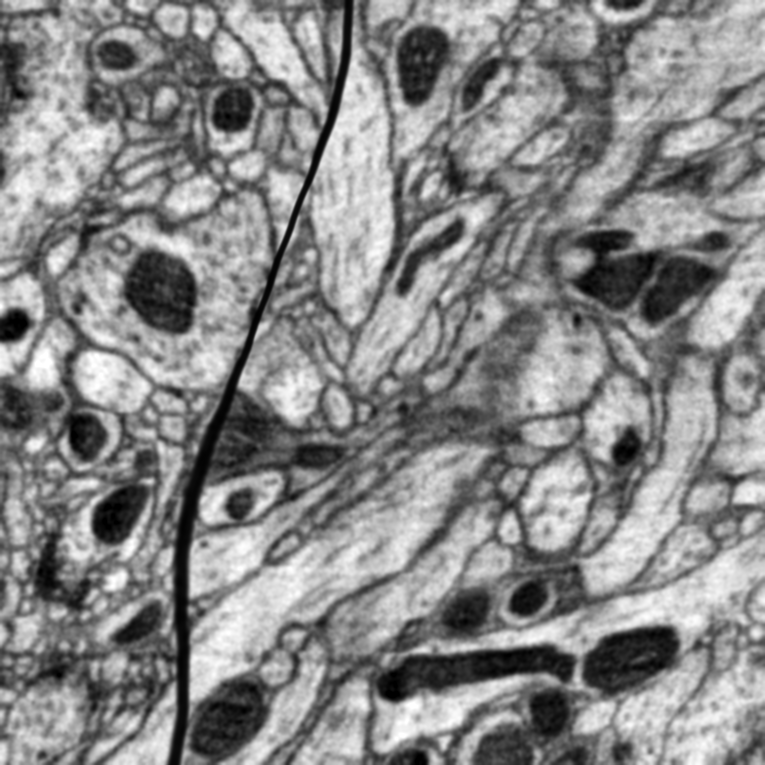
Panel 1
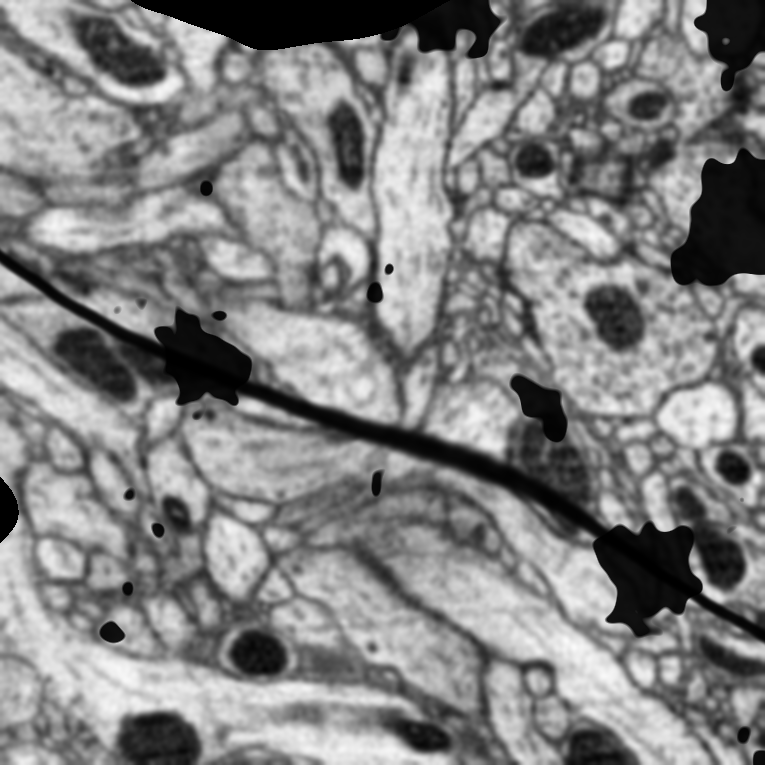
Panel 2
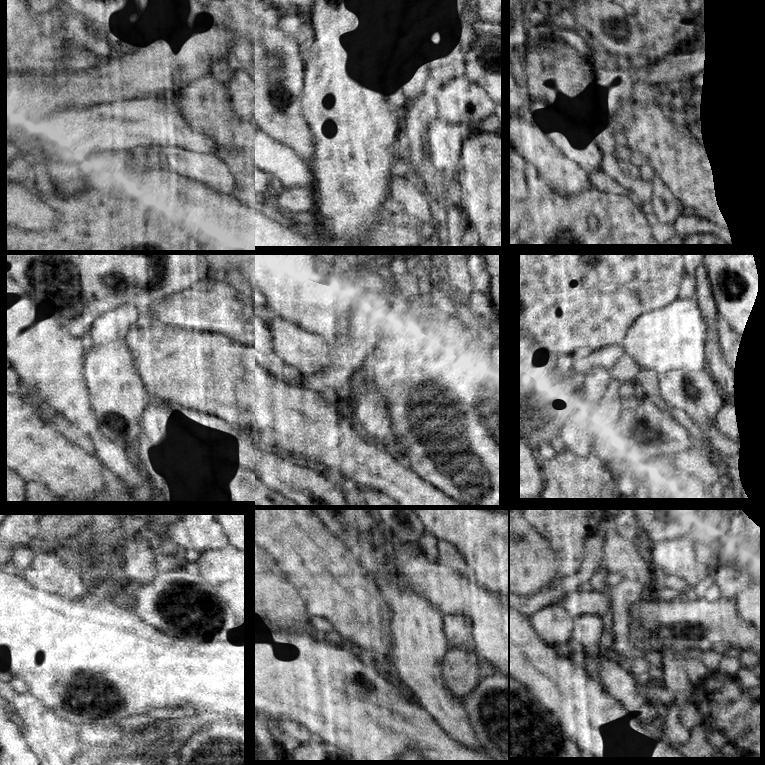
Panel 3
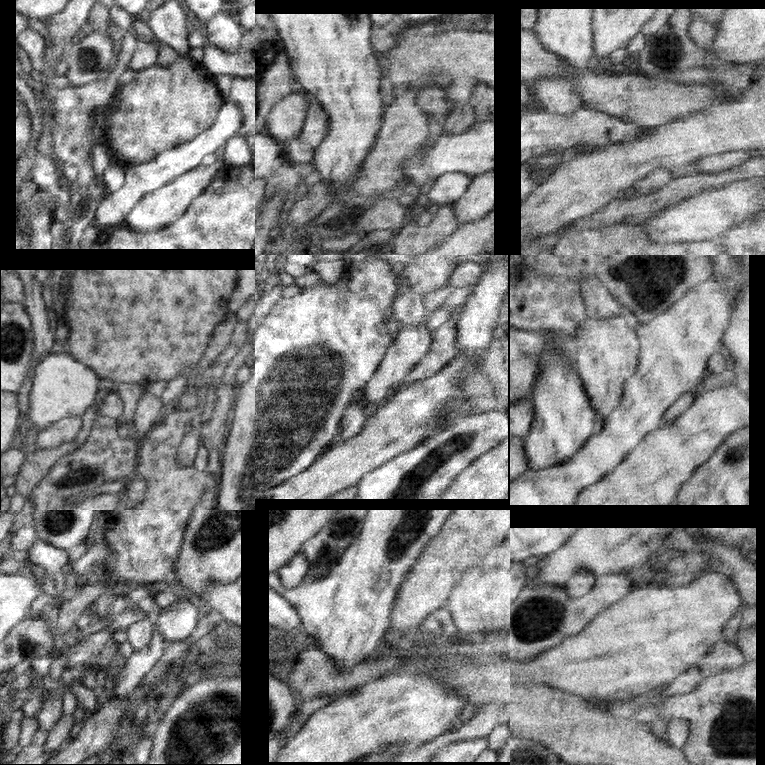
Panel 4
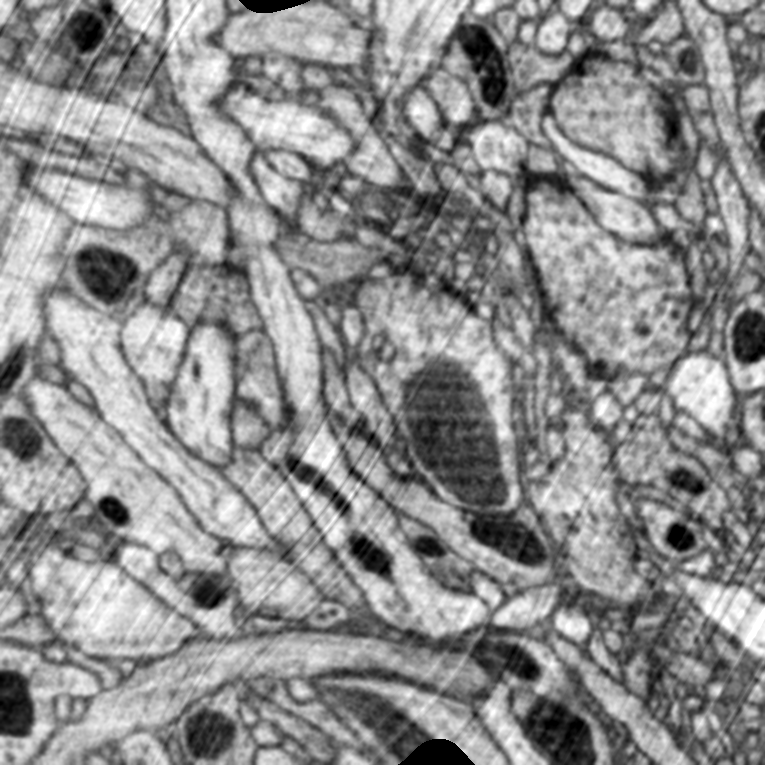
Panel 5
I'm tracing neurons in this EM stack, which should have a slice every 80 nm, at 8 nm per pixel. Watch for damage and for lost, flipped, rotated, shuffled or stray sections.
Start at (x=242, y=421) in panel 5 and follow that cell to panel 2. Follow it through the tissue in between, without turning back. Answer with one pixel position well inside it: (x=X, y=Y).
(x=253, y=512)

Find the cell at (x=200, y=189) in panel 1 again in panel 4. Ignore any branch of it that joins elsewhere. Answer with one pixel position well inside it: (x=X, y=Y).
(x=157, y=209)

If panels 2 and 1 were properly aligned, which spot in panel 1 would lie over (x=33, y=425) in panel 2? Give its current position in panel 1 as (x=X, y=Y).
(x=753, y=350)

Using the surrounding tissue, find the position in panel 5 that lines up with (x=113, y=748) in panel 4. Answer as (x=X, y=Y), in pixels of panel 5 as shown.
(x=641, y=754)

